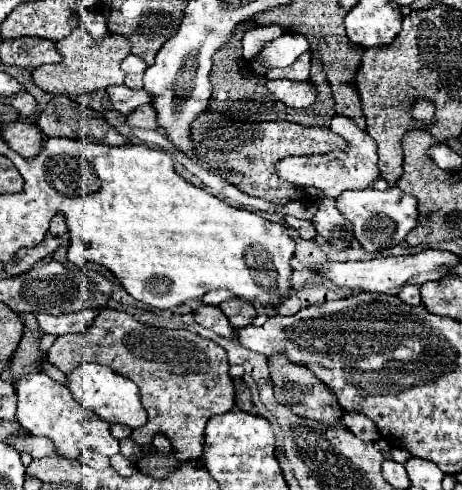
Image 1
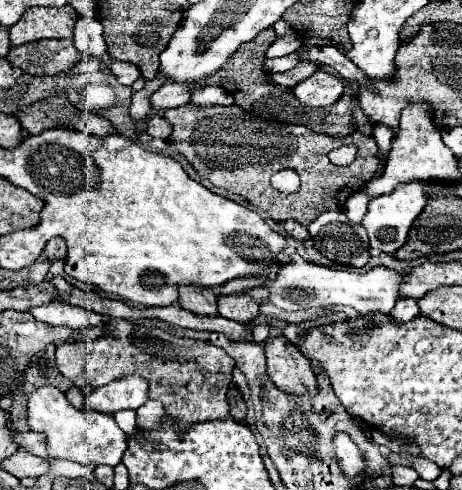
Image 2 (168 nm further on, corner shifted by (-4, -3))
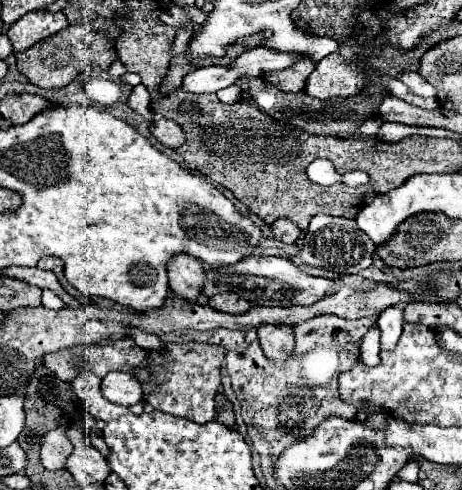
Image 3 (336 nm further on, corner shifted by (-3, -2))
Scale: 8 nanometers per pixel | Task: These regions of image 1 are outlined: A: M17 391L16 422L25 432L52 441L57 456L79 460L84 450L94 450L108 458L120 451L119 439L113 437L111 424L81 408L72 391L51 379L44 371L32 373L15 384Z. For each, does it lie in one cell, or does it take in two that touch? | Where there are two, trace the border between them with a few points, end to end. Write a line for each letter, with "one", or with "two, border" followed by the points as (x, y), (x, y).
A: one

